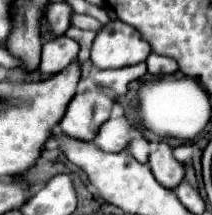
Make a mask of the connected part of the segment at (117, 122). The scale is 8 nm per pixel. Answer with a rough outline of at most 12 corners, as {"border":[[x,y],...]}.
{"border":[[109,118],[97,132],[103,152],[129,146],[129,120]]}

